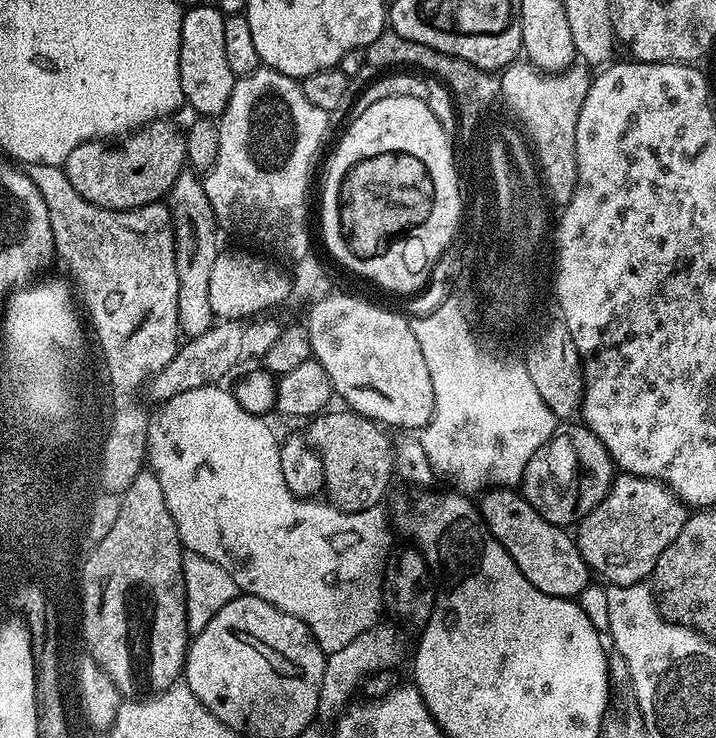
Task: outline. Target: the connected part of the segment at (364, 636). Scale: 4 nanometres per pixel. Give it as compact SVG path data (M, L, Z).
M380 624L377 628L366 629L365 632L364 629L357 631L354 639L346 646L342 646L342 650L333 652L327 657L320 687L320 712L339 713L345 707L343 704L351 698L356 683L360 684L362 678L381 670L396 670L407 656L409 659L410 640L408 644L408 636L402 629L392 629L388 624Z

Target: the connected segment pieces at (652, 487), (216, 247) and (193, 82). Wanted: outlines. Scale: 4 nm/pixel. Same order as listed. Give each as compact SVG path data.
M620 474L613 479L612 488L606 494L606 498L602 498L602 502L598 502L598 506L594 506L590 514L581 518L574 532L576 548L589 569L595 575L597 572L609 585L638 584L651 577L662 550L666 550L666 546L670 546L670 542L678 538L678 530L682 530L689 515L689 509L684 501L661 480Z
M191 170L181 172L166 197L166 203L172 209L172 228L176 231L178 322L181 333L191 338L206 334L214 323L210 306L210 270L214 270L214 262L222 255L221 233L210 206L210 198L206 198L204 181L197 173Z
M215 3L189 7L182 18L178 78L184 95L183 103L189 104L200 118L219 118L224 113L238 79L226 59L225 31L226 16Z

